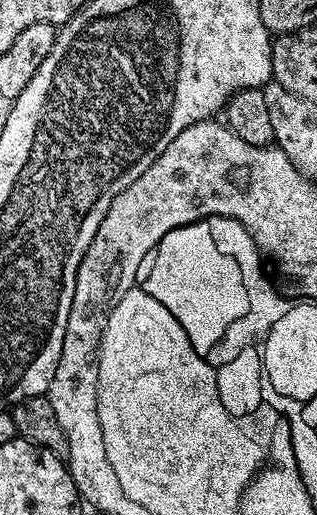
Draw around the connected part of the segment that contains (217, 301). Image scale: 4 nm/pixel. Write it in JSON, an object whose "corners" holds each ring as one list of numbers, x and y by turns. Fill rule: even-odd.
{"corners":[[212,216,166,233,156,243,142,276,142,287,148,299,173,316,169,317,175,321,181,333,190,333,191,342,199,352,210,350,220,334,226,338,228,330,242,322,242,318,246,318,252,310,250,290,242,266,238,258,224,252,222,248,218,250,210,224],[192,296,202,298,194,310,193,326,190,324]]}

